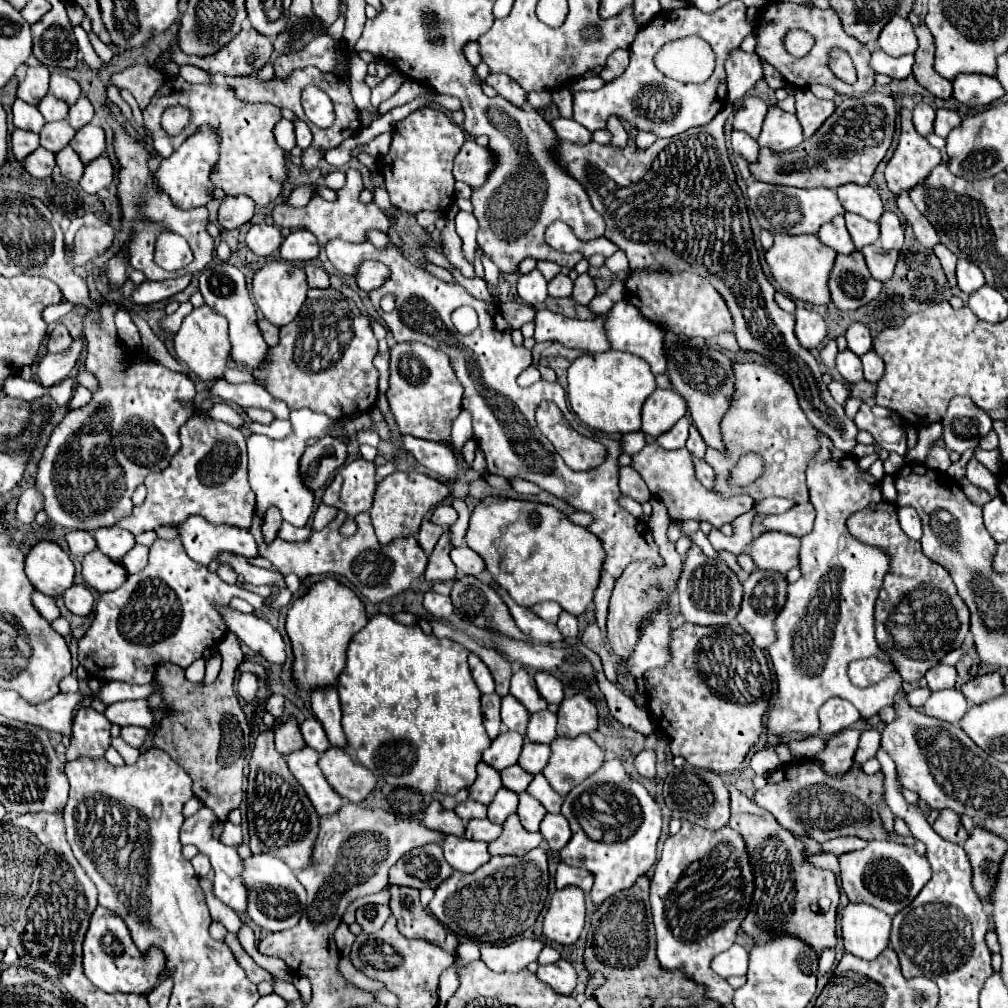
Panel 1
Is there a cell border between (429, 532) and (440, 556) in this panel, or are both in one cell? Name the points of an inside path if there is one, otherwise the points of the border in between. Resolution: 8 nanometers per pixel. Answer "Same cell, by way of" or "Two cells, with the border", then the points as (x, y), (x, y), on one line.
Two cells, with the border (428, 555), (434, 550), (434, 546), (438, 543), (445, 529)

